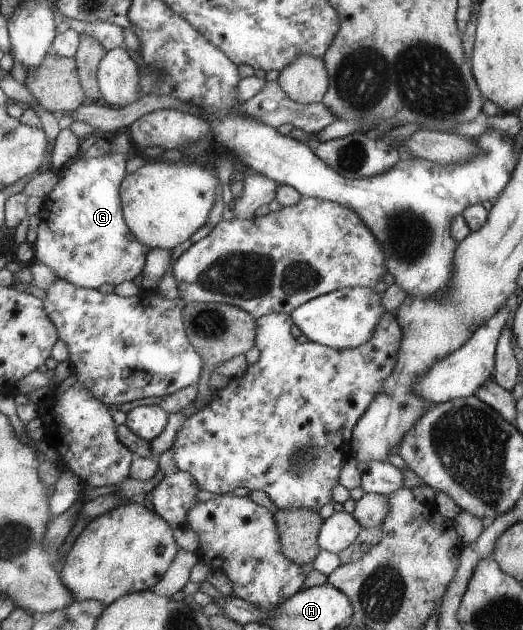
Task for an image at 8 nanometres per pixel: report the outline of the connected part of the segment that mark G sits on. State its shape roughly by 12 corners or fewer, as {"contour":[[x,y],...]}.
{"contour":[[133,144],[59,172],[35,260],[88,289],[135,280],[151,250],[120,186]]}

